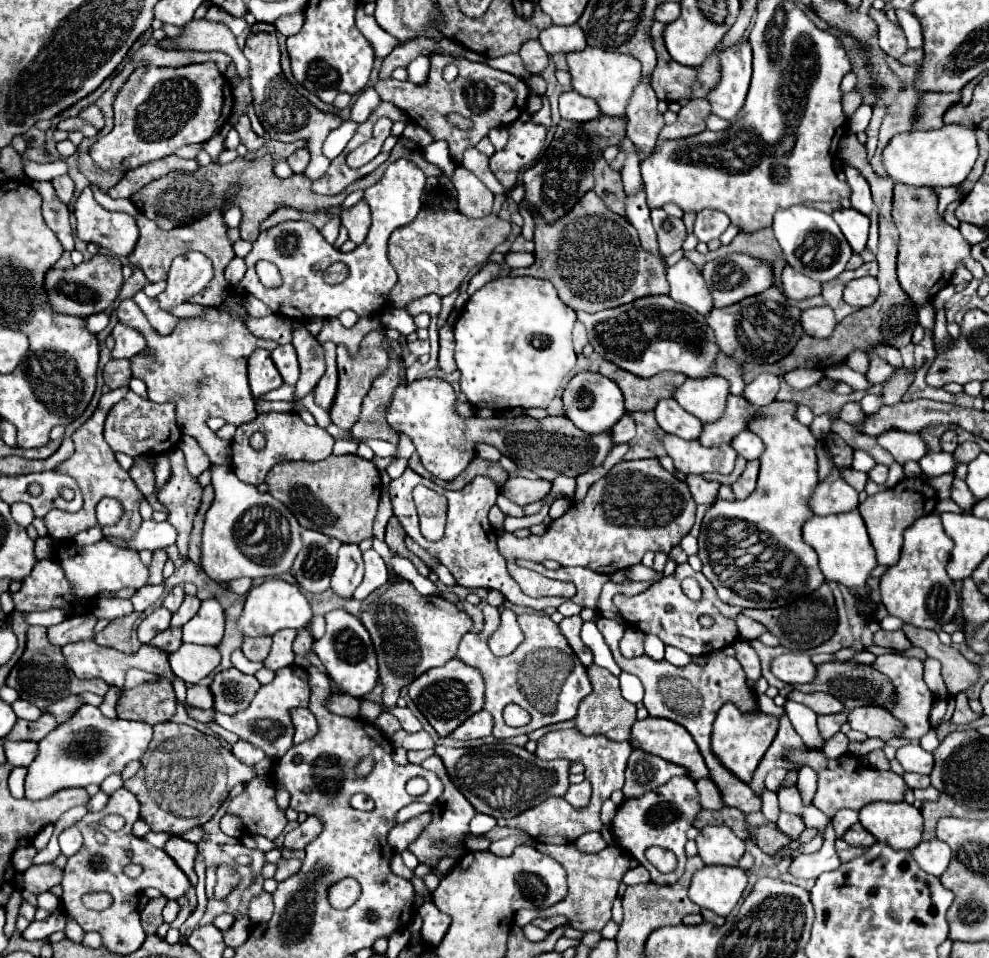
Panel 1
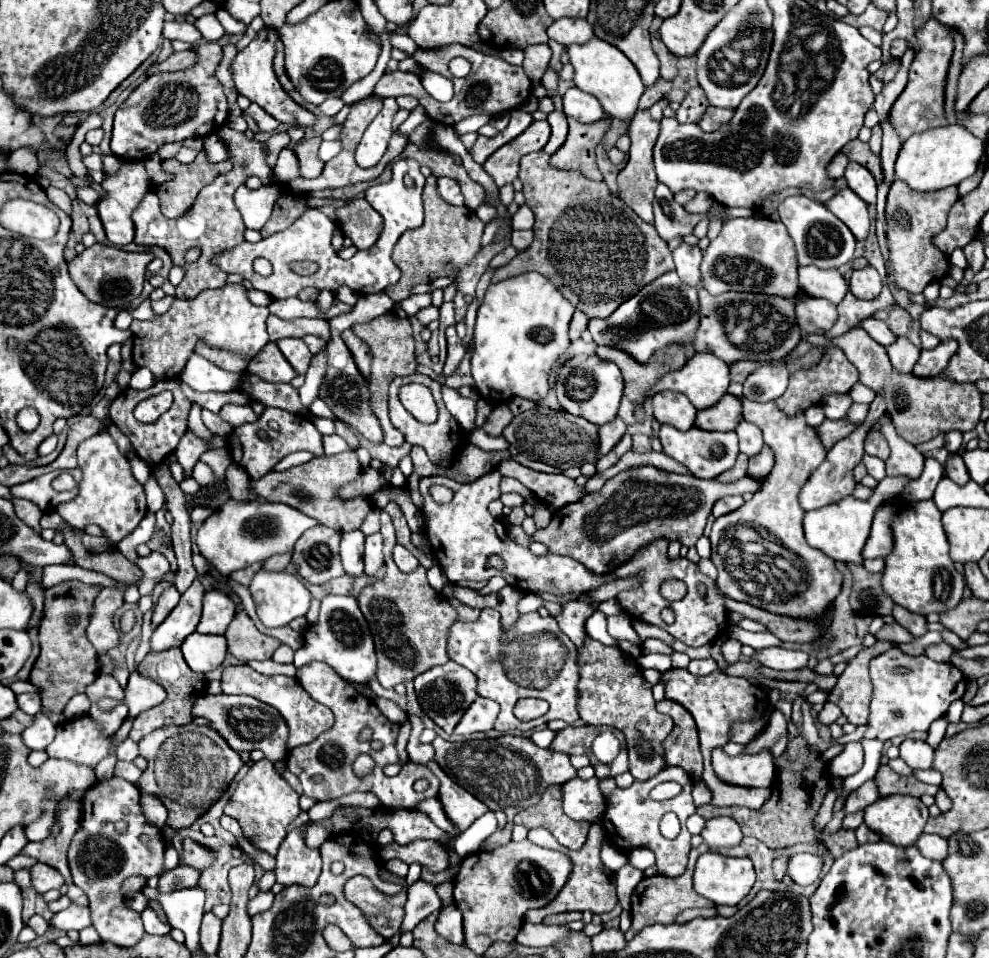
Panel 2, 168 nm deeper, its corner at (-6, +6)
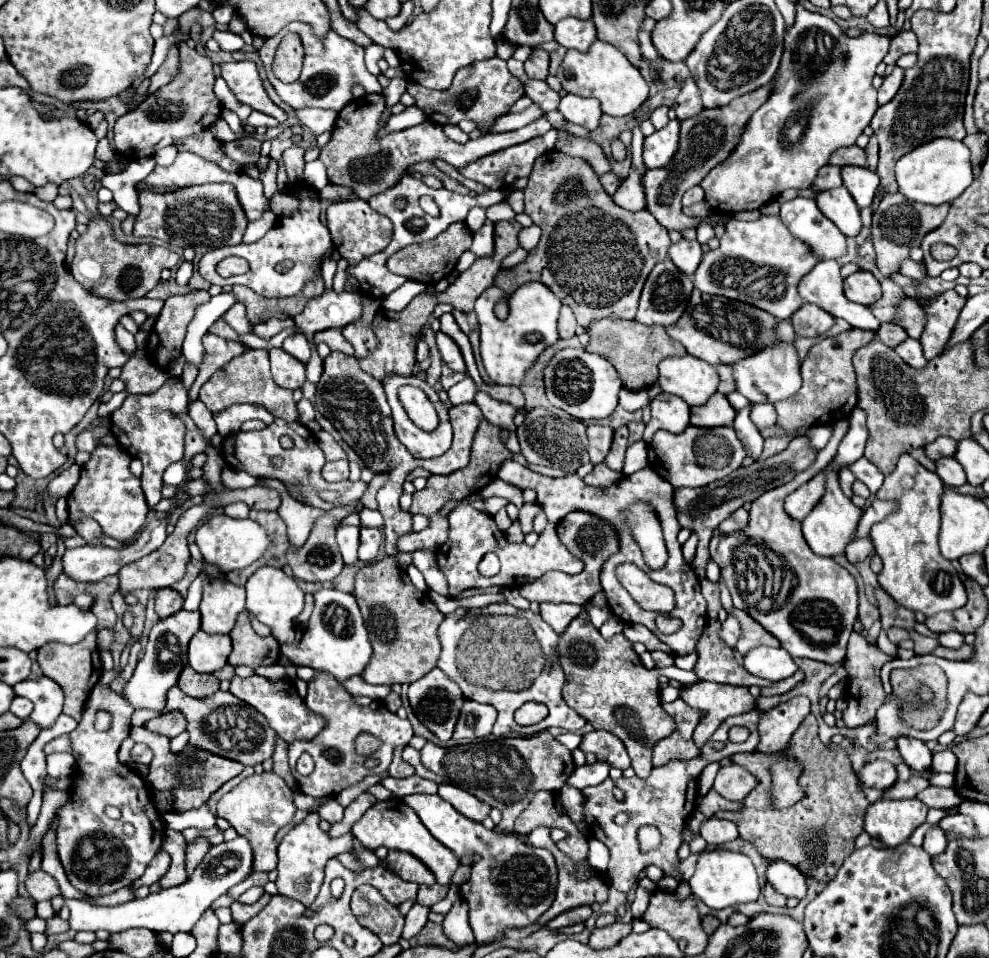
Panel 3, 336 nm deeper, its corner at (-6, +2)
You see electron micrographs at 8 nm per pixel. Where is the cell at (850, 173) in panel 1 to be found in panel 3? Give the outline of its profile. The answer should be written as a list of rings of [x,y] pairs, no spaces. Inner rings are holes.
[[[842,166],[842,180],[848,192],[852,194],[858,208],[872,206],[872,200],[878,190],[878,174],[862,166]]]

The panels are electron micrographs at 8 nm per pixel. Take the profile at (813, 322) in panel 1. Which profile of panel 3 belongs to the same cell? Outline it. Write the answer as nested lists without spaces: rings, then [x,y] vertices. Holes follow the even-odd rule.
[[[804,304],[794,312],[792,324],[798,336],[822,336],[834,326],[834,316],[814,304]]]

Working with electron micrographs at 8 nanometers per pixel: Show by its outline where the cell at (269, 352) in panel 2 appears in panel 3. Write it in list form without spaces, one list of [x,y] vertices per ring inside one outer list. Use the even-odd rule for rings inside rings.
[[[282,348],[270,350],[270,364],[272,364],[274,382],[278,386],[296,390],[296,388],[302,388],[302,384],[306,382],[306,374],[304,374],[306,366],[294,356],[290,356],[288,352],[284,352]]]

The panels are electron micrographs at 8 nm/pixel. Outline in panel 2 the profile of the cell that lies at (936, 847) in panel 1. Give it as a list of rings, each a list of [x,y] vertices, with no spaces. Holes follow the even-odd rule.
[[[922,834],[916,842],[916,846],[920,848],[922,856],[930,858],[930,860],[938,860],[944,862],[946,854],[948,854],[948,840],[938,836],[938,834]]]

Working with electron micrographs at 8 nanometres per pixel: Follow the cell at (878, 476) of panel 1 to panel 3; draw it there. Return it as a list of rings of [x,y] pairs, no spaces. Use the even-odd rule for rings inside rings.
[[[866,458],[856,460],[856,462],[850,466],[850,470],[852,470],[852,474],[856,476],[856,480],[864,482],[864,484],[870,488],[872,494],[876,494],[878,488],[882,486],[884,476],[882,476],[882,472],[880,472],[870,460],[866,460]]]

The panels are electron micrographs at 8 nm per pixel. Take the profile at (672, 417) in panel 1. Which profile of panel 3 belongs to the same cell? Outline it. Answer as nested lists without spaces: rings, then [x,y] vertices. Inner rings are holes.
[[[662,392],[660,396],[656,396],[650,402],[650,410],[652,410],[652,418],[646,424],[646,432],[644,432],[646,442],[652,438],[652,434],[656,430],[668,430],[672,434],[680,434],[690,424],[688,422],[690,420],[690,406],[674,394]]]

